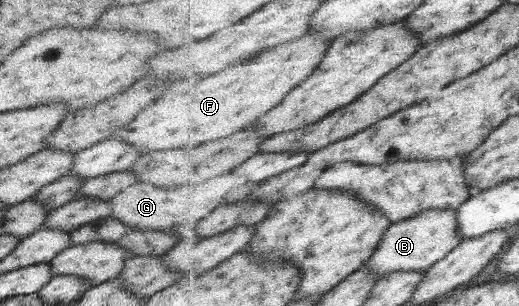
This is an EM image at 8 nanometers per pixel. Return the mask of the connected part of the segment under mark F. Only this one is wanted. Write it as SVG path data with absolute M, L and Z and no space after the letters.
M310 33L276 48L261 51L256 59L248 59L238 67L226 67L224 71L202 79L200 83L174 83L160 99L140 111L134 121L117 127L112 138L132 143L140 151L162 151L188 145L200 145L228 137L246 129L254 119L266 116L280 106L292 90L308 80L323 63L331 45L325 39Z

